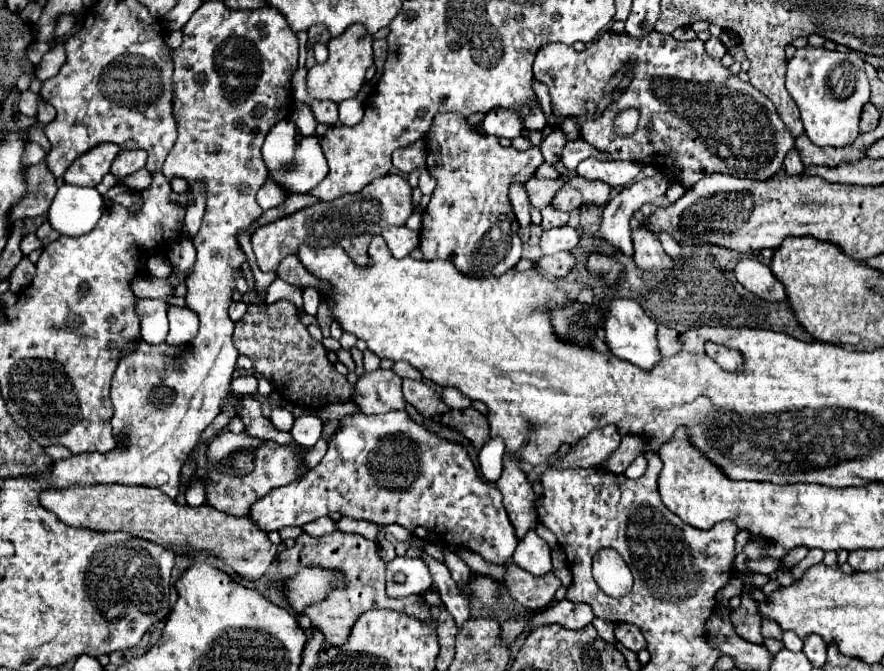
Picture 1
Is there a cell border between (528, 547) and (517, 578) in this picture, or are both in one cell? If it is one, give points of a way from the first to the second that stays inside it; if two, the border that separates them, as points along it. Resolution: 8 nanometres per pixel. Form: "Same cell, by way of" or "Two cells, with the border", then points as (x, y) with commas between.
Two cells, with the border (511, 562), (529, 571), (533, 576), (544, 576), (546, 573), (553, 571)

